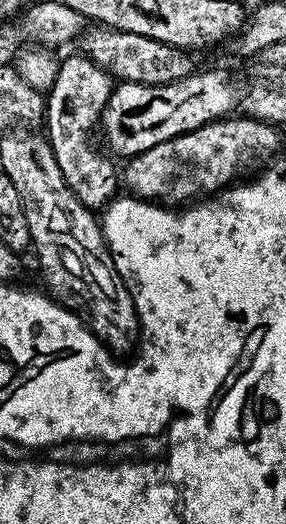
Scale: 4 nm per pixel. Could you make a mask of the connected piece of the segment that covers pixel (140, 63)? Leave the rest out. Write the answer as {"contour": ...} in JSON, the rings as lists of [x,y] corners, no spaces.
{"contour":[[[100,25],[84,28],[77,39],[78,50],[120,82],[169,84],[192,74],[192,61],[182,48],[167,46],[154,38],[130,31],[116,31]]]}

